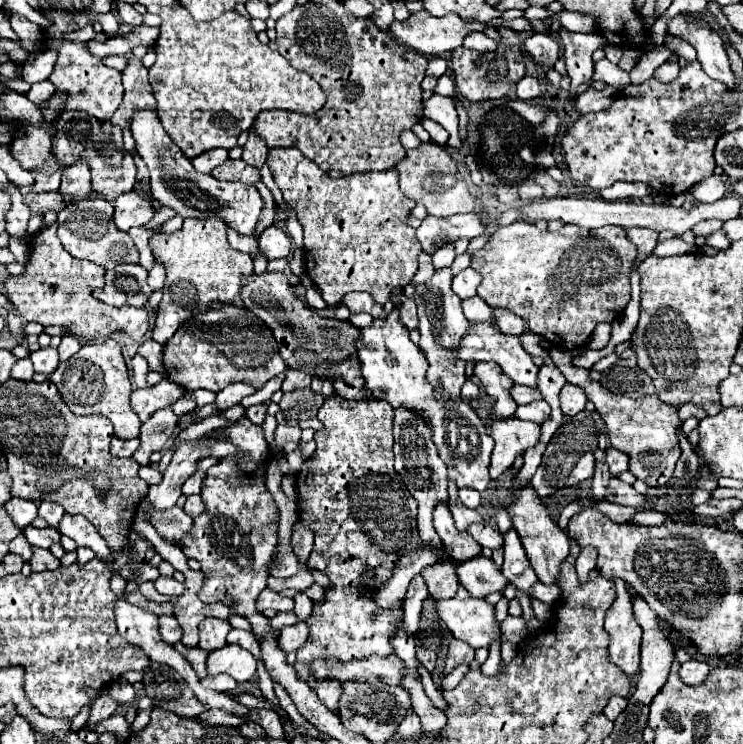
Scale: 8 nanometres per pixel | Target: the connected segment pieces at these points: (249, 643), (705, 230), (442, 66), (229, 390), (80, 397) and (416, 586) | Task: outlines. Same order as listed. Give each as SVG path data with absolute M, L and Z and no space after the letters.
M232 630L230 634L227 636L228 644L238 644L238 646L242 646L242 648L246 648L246 650L250 650L254 656L256 656L256 660L260 660L260 644L256 642L256 638L252 636L252 634L248 634L248 632L244 632L244 630Z
M704 220L704 222L696 224L692 228L692 232L694 232L694 236L708 236L708 234L720 230L720 228L722 228L722 222L720 220Z
M430 58L426 76L434 76L436 78L436 76L442 76L446 70L448 70L448 62L444 58Z
M230 384L226 388L222 388L218 394L216 394L216 400L214 404L220 408L220 410L226 410L234 404L238 404L244 396L248 394L254 394L256 390L252 386L246 386L246 384Z
M112 338L82 346L74 356L58 364L58 368L50 374L50 382L56 384L62 400L76 416L102 414L114 424L114 436L122 440L140 436L142 422L130 408L132 384L128 378L128 370L122 358L120 344L116 344Z
M416 576L406 592L404 598L404 628L406 632L418 632L418 622L420 622L420 614L422 614L422 604L428 598L428 590L426 584L422 582L422 576Z

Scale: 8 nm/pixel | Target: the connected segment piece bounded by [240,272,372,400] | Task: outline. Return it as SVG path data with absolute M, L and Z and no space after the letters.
M264 272L262 276L246 278L246 282L242 282L240 298L244 306L252 310L272 330L280 348L280 356L284 358L288 368L332 380L334 392L346 400L372 398L372 392L364 386L364 378L358 374L360 360L356 342L360 338L360 328L350 324L350 320L318 316L316 310L312 310L292 292L292 286L288 284L286 274L282 272Z

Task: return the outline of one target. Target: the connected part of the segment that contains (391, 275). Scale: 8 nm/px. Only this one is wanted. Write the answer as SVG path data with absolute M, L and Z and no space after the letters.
M274 148L268 152L268 166L274 182L282 190L284 200L296 210L298 222L304 228L304 254L306 274L320 288L326 304L340 304L340 298L348 292L368 292L380 304L384 304L392 290L408 286L418 270L420 242L414 236L414 228L406 226L406 216L414 208L398 188L398 172L394 168L382 172L356 172L342 178L330 178L316 162L306 158L296 148Z

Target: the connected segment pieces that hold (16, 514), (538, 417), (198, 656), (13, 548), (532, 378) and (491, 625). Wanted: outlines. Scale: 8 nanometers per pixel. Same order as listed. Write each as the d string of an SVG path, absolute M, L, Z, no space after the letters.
M10 498L4 504L4 510L10 514L12 522L18 528L26 528L36 518L36 512L38 512L36 504L30 502L30 500L24 500L24 498Z
M536 400L524 406L518 406L516 410L516 418L520 420L530 420L536 424L544 424L550 418L550 406L546 400Z
M176 642L174 648L192 664L194 672L198 674L198 678L206 676L206 656L208 656L206 650L202 650L202 648L188 648L182 642Z
M20 532L12 542L10 542L10 552L14 552L14 554L20 554L26 562L30 560L30 554L32 554L32 550L30 550L30 544L28 544L28 540L26 540L26 536Z
M472 324L470 334L466 334L466 338L462 338L462 342L460 342L458 358L464 360L464 362L492 360L506 372L506 376L512 382L524 384L524 386L530 386L530 388L538 386L538 366L532 362L530 354L522 348L518 338L510 338L510 336L498 332L498 328L494 324Z
M462 586L454 598L438 600L436 610L452 636L472 648L490 648L492 642L504 640L500 622L494 618L494 606L486 600L470 598Z

